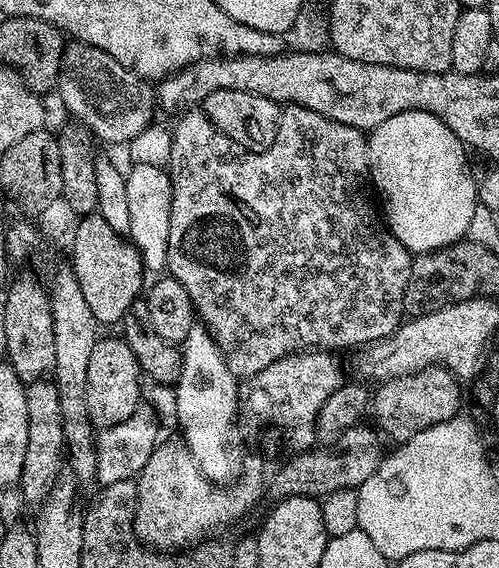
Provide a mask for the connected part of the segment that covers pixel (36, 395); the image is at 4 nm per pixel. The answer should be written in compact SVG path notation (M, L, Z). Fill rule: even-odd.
M50 378L36 379L26 384L27 404L29 405L29 445L25 449L25 469L21 473L17 487L23 490L23 499L27 503L42 504L57 482L55 470L59 459L64 456L63 426L61 425L61 401L57 397L57 385Z

